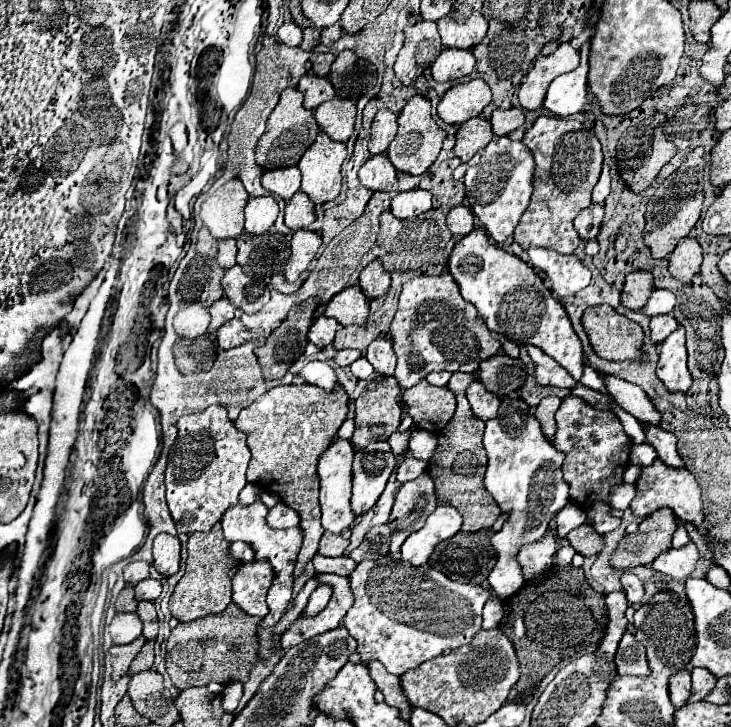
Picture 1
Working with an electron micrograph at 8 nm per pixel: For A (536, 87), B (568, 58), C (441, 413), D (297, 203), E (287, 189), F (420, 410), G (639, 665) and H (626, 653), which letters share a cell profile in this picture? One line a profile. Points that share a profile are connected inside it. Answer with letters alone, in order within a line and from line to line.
A B
C F
D
E
G H

